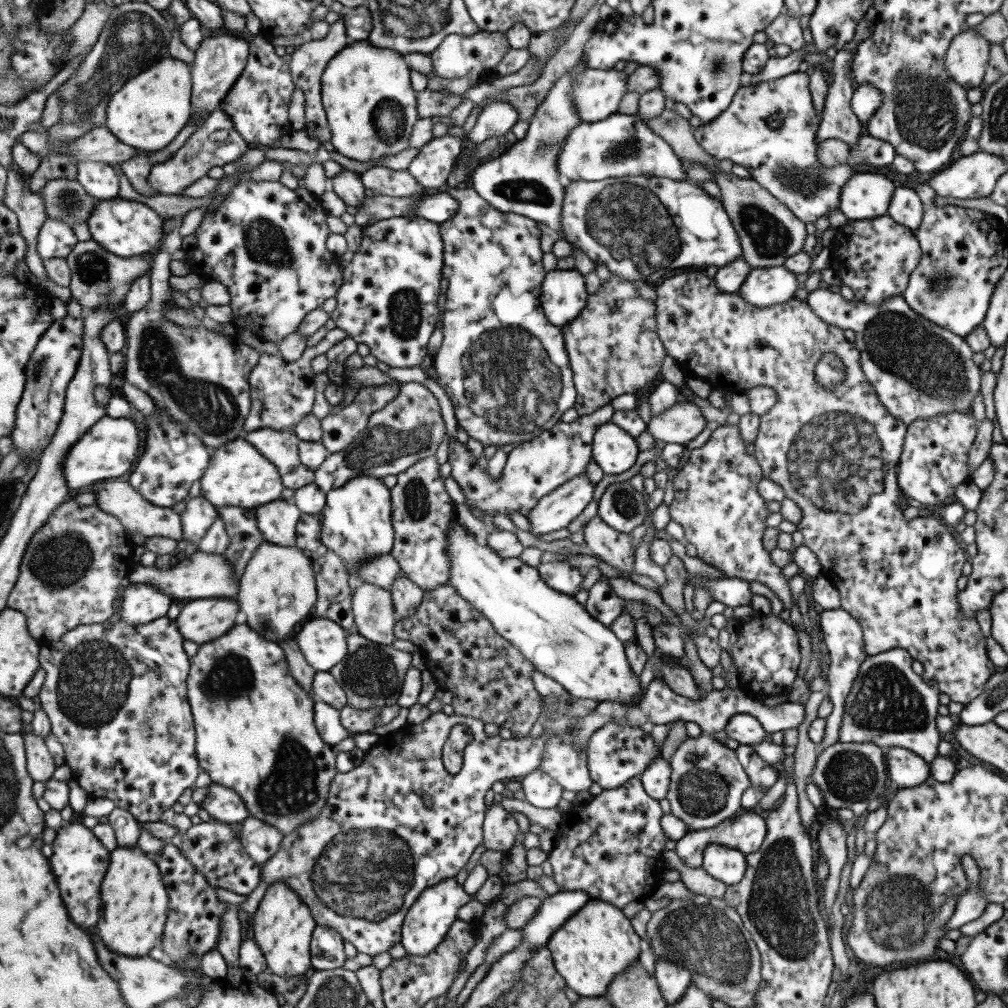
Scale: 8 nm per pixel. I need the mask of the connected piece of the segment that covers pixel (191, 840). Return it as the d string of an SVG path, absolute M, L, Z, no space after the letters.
M200 817L182 835L180 849L203 872L212 887L223 888L238 895L248 895L259 883L260 865L255 864L243 850L239 833L232 823Z

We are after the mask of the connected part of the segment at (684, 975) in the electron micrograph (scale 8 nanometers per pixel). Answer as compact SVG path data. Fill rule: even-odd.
M669 959L654 960L654 979L665 1006L675 1004L690 984L690 970Z

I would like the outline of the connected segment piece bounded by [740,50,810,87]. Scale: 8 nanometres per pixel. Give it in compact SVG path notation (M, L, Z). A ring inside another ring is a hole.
M804 50L791 51L791 53L782 58L770 57L763 70L759 70L757 74L743 75L740 80L740 87L747 87L749 84L759 84L763 81L771 81L788 76L797 71L798 65L803 61L803 56L810 57Z

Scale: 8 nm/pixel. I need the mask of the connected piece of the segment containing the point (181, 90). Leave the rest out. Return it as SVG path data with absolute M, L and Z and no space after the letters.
M166 57L137 77L129 79L122 90L113 94L107 108L106 127L129 146L151 152L163 150L181 134L191 119L192 78L191 64Z

